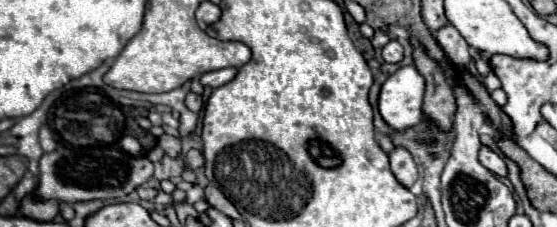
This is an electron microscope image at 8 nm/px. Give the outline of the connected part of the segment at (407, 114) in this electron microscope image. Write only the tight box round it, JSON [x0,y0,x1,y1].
[378,66,424,130]

